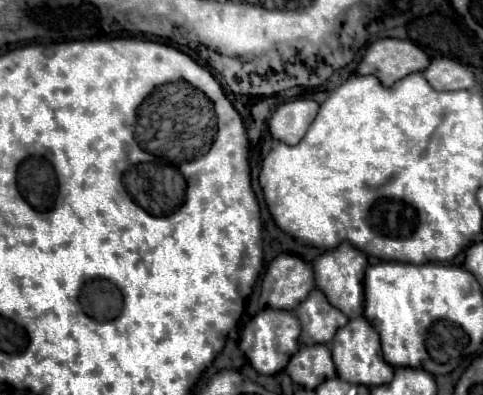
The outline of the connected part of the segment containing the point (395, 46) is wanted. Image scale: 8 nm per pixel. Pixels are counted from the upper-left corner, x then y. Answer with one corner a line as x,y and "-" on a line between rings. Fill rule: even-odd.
381,38
363,54
357,72
373,74
383,86
393,86
397,80
413,72
423,72
429,66
429,56
409,40

